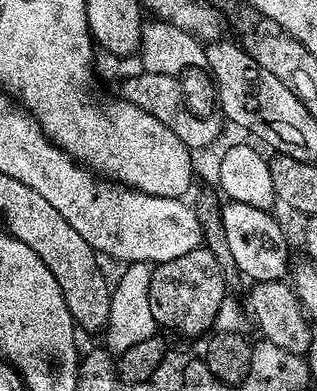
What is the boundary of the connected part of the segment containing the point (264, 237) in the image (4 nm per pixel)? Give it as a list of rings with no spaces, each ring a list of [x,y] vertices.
[[[238,201],[225,203],[222,207],[222,226],[226,226],[226,242],[230,245],[230,254],[234,254],[234,262],[240,273],[247,279],[249,276],[252,282],[284,280],[289,275],[288,236],[272,215],[271,211],[256,209]]]

